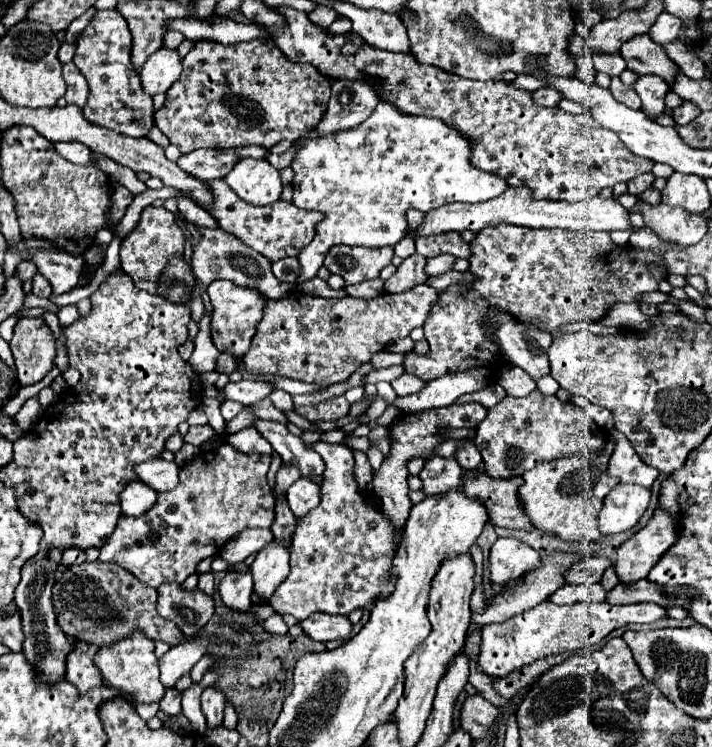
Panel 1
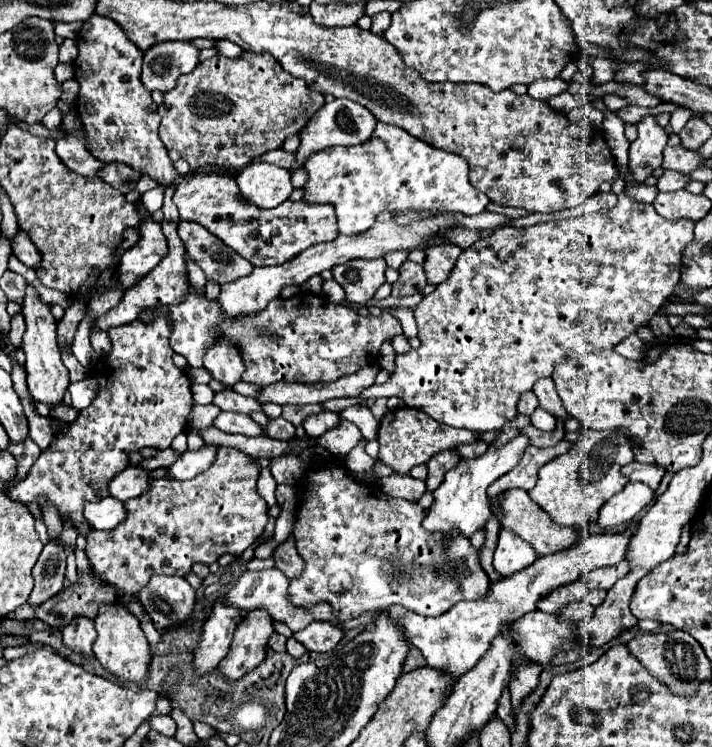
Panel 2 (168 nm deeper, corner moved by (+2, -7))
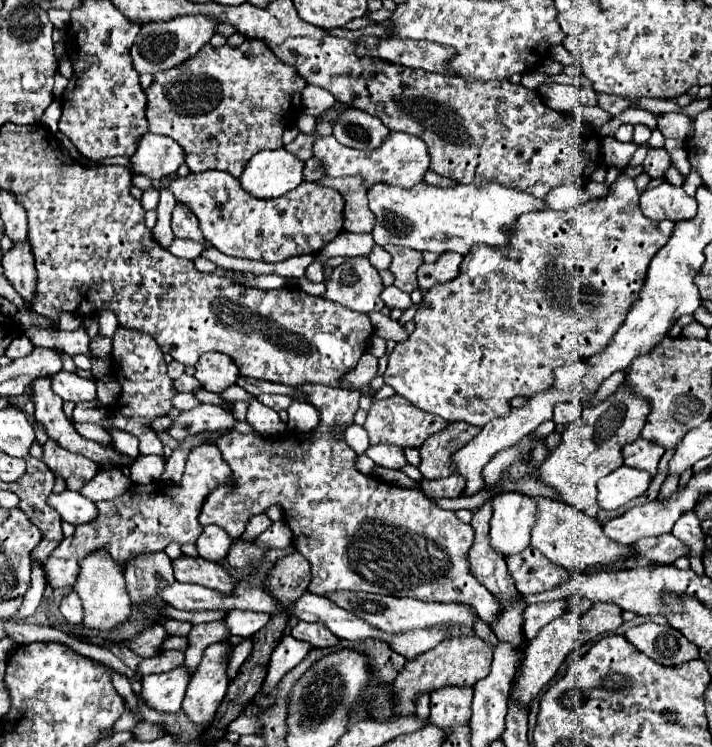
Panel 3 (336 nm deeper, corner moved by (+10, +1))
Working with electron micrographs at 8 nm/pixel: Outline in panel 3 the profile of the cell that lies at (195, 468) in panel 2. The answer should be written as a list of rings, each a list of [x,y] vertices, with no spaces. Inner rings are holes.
[[[138,456],[130,464],[130,480],[134,484],[150,484],[158,482],[164,472],[166,460],[160,456]]]

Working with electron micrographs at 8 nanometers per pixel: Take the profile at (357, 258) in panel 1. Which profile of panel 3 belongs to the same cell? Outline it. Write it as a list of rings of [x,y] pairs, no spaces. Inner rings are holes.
[[[358,256],[334,268],[332,276],[326,280],[326,292],[322,298],[338,302],[350,310],[370,314],[386,306],[380,298],[382,290],[384,284],[378,270],[366,256]]]

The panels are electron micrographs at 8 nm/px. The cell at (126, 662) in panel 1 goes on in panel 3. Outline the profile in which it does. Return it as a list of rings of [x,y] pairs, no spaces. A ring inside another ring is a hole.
[[[96,550],[80,562],[80,572],[74,590],[80,594],[82,600],[84,626],[92,626],[94,630],[114,630],[122,620],[128,620],[130,600],[124,584],[124,568],[114,562],[106,550]]]

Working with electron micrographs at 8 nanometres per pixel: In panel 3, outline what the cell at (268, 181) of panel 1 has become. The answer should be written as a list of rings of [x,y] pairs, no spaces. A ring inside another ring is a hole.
[[[284,148],[262,150],[250,158],[240,182],[256,198],[278,198],[302,184],[304,162]]]

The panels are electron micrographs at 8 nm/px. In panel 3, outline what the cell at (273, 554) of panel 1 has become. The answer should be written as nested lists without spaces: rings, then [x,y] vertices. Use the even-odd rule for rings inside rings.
[[[226,642],[210,644],[204,650],[198,670],[192,674],[192,680],[188,682],[186,696],[182,702],[182,714],[188,716],[190,722],[196,726],[208,724],[214,718],[214,712],[226,694],[228,650],[230,650],[230,644]]]

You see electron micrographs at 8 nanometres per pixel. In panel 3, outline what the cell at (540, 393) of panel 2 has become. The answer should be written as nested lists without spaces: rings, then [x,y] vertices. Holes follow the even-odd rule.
[[[564,402],[564,404],[556,404],[554,408],[554,422],[556,424],[572,424],[580,418],[582,414],[582,406],[580,404],[570,404],[570,402]]]

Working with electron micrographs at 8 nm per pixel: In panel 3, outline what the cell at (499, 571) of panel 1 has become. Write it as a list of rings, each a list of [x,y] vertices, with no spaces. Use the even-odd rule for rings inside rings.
[[[502,492],[492,502],[492,520],[490,520],[490,542],[496,552],[502,556],[518,554],[530,544],[530,530],[536,522],[536,500],[522,492]]]

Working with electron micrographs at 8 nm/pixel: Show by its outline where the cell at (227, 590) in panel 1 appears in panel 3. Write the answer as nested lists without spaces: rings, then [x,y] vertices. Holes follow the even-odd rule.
[[[184,666],[162,674],[142,676],[142,690],[138,694],[140,702],[160,714],[174,714],[180,710],[190,674]]]

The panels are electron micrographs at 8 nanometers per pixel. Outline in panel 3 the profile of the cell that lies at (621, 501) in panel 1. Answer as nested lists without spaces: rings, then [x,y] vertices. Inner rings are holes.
[[[620,466],[598,484],[598,504],[604,510],[616,510],[630,502],[632,498],[646,492],[652,476],[640,468]]]

